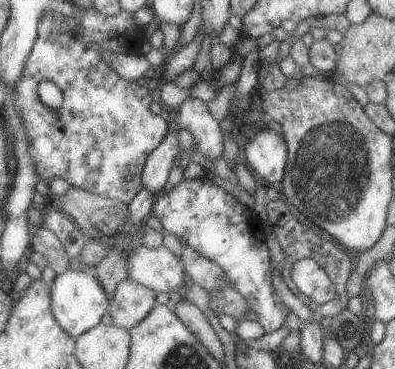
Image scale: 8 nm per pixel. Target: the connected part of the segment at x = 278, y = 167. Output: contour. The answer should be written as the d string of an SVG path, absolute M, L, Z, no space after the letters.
M259 130L251 140L246 141L244 152L247 167L260 181L269 187L282 182L289 164L289 146L283 135L273 130Z

